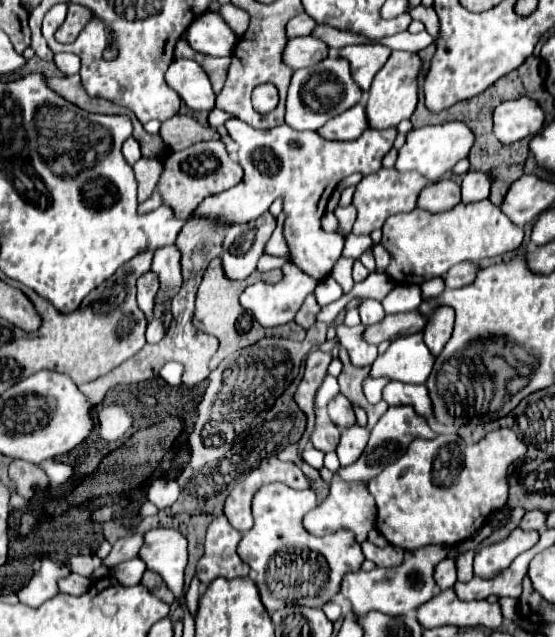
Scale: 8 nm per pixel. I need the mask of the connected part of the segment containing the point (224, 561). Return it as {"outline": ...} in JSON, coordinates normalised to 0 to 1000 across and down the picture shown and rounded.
{"outline":[[[404,808],[389,812],[378,821],[371,837],[371,852],[368,852],[368,874],[353,887],[353,906],[368,925],[389,906],[425,909],[425,906],[450,903],[450,890],[436,884],[436,878],[425,868],[432,846],[436,837],[422,834],[422,827],[414,827]]]}

